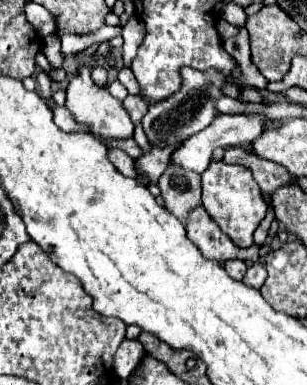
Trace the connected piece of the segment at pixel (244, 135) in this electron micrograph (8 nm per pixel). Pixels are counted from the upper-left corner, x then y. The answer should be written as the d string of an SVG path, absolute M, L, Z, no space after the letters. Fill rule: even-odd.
M219 115L207 129L195 133L195 137L189 137L187 141L183 141L173 151L169 163L179 165L183 169L207 169L207 165L211 163L211 153L217 147L233 147L233 145L253 141L255 137L261 135L265 121L271 121L271 119L265 117L265 115Z

